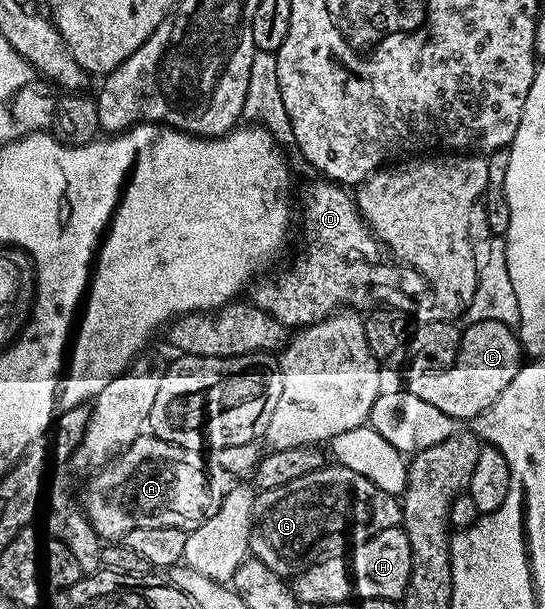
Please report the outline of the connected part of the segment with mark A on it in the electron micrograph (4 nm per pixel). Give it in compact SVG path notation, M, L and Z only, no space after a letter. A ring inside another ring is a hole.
M140 434L130 444L126 450L119 453L118 456L107 461L102 468L94 473L95 476L87 484L87 489L83 492L83 500L81 496L81 507L83 513L87 515L87 521L93 526L95 533L107 542L118 541L125 534L129 534L129 530L137 530L137 526L161 526L162 528L179 528L182 532L192 532L197 526L204 524L217 507L216 497L211 497L211 480L207 477L207 464L203 461L204 457L197 452L190 452L181 446L173 446L173 442L165 442L161 438L150 434Z

